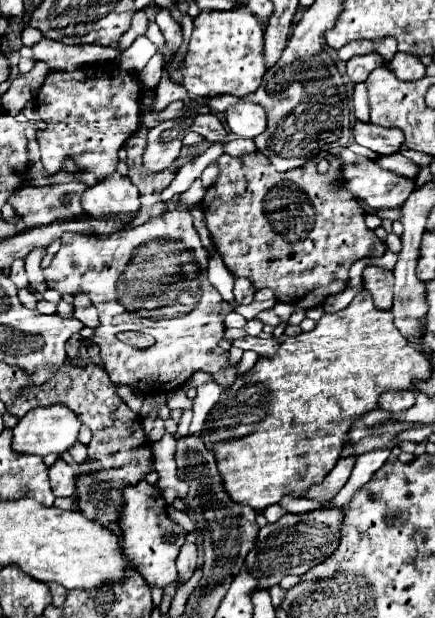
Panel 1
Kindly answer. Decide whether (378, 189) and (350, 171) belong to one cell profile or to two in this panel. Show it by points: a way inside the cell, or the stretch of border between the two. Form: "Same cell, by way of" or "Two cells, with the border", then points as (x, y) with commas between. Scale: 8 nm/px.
Same cell, by way of (366, 177)

